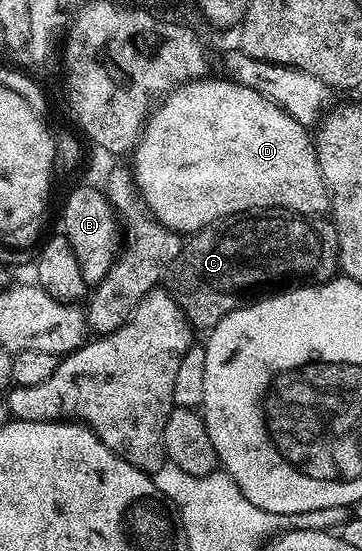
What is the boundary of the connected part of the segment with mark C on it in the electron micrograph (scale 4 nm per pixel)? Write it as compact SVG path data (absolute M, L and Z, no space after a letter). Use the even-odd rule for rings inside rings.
M258 209L228 215L201 231L192 232L182 242L179 257L170 263L163 283L194 328L211 329L227 313L260 296L264 287L292 289L298 285L330 283L338 278L340 265L337 230L328 218L296 215L294 211L280 209Z

